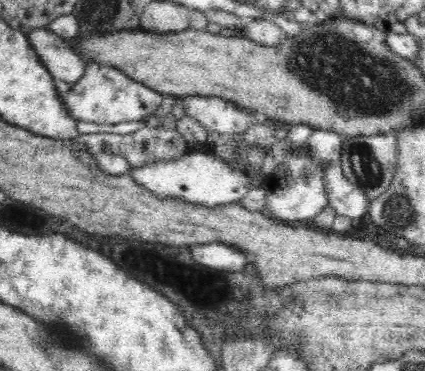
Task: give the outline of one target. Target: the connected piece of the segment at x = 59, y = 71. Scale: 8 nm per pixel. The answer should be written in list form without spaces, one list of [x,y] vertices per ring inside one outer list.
[[[47,27],[36,28],[27,35],[27,39],[53,78],[70,84],[82,78],[86,62],[58,34]]]

